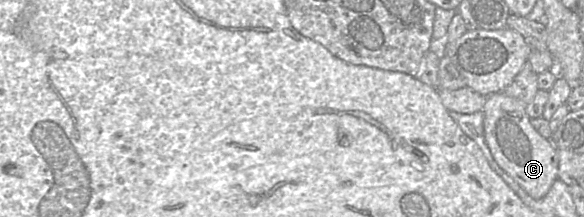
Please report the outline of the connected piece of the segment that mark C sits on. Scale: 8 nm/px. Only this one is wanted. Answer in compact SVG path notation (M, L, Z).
M502 92L487 96L483 107L484 133L486 145L498 166L530 197L539 199L558 178L558 149L532 126L525 104Z

